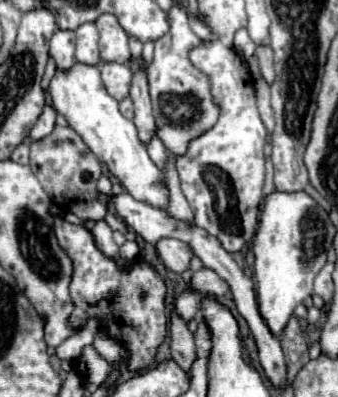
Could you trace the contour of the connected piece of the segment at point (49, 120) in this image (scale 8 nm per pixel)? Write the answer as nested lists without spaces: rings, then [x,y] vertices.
[[[47,105],[47,107],[43,109],[41,117],[37,119],[37,123],[33,125],[29,137],[31,137],[33,141],[39,141],[41,137],[47,137],[53,129],[55,129],[55,109]]]

